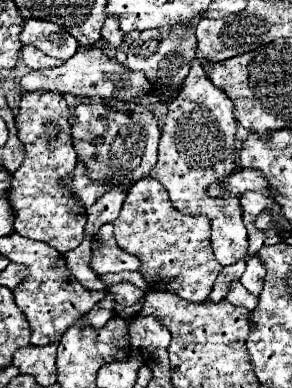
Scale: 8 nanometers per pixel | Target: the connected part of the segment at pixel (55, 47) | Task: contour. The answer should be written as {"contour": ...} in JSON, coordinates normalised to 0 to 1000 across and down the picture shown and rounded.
{"contour":[[[89,52],[82,77],[68,88],[75,113],[110,113],[144,129],[158,144],[233,155],[267,129],[267,103],[240,93],[212,67],[158,57],[158,52]]]}

